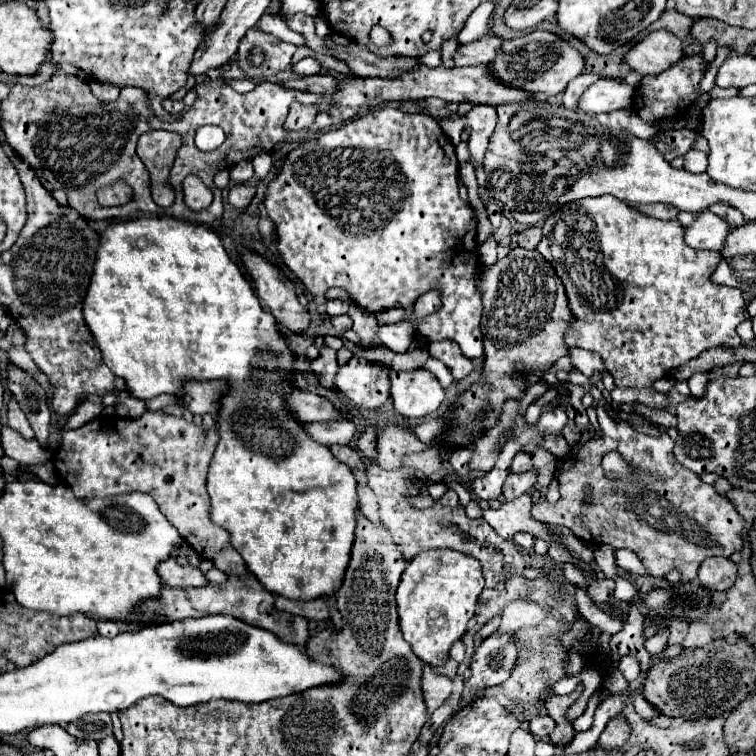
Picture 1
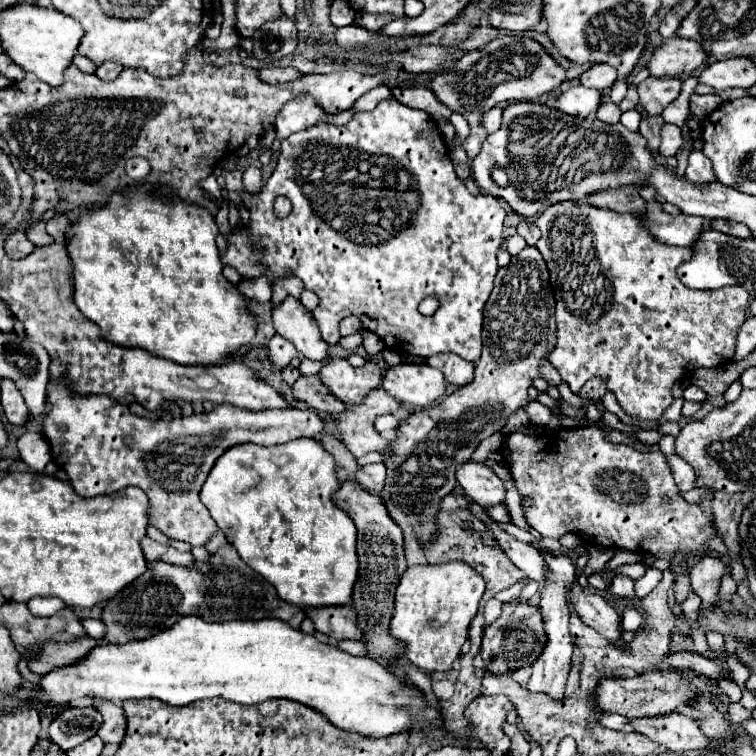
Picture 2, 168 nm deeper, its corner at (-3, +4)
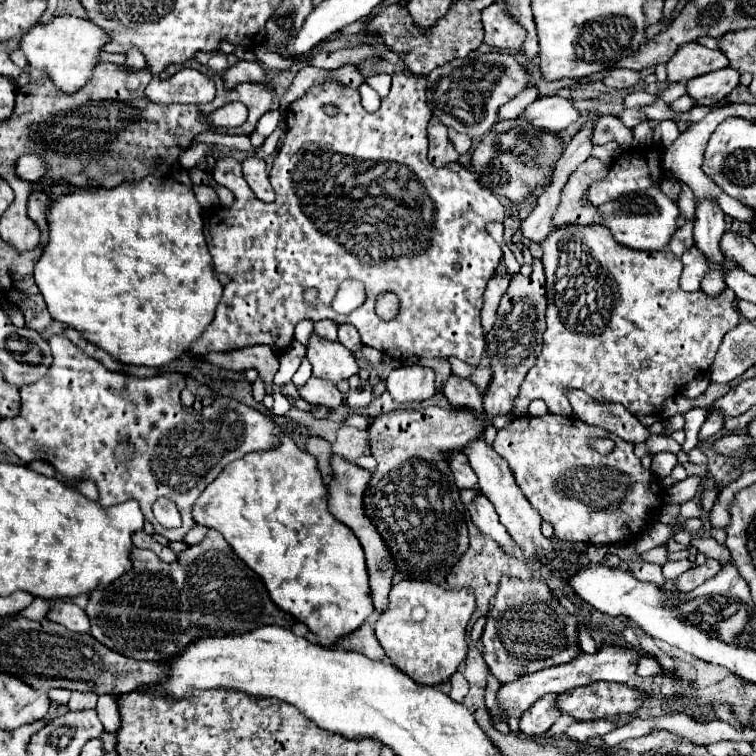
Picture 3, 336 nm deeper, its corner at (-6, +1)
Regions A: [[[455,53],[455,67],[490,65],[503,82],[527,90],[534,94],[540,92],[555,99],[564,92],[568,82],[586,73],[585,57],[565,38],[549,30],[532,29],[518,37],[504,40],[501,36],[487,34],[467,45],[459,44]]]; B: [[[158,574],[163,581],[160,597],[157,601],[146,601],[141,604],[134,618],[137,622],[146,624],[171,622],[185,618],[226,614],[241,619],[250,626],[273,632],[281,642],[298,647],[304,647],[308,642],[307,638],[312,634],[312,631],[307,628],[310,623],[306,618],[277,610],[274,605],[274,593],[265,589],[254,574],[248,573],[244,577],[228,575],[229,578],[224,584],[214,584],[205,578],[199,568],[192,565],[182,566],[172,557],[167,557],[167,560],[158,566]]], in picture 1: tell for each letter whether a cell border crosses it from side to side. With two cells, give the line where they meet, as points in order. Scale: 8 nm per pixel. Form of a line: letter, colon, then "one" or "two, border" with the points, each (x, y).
A: two, border (504, 40), (501, 45), (500, 55), (490, 64)
B: two, border (209, 583), (202, 588), (185, 589), (169, 588), (163, 585)

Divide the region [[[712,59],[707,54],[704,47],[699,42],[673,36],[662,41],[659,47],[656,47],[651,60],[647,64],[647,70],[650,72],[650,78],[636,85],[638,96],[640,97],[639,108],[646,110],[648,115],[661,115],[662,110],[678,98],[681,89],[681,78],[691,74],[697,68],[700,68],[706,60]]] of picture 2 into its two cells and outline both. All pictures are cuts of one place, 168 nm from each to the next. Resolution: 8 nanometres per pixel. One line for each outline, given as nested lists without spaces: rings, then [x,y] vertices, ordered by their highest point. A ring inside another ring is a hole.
[[[673,36],[656,47],[647,70],[656,78],[682,78],[700,68],[708,59],[712,59],[711,55],[699,42]]]
[[[651,76],[636,85],[640,97],[639,108],[648,115],[661,115],[662,110],[678,98],[682,81],[679,77],[656,78]]]

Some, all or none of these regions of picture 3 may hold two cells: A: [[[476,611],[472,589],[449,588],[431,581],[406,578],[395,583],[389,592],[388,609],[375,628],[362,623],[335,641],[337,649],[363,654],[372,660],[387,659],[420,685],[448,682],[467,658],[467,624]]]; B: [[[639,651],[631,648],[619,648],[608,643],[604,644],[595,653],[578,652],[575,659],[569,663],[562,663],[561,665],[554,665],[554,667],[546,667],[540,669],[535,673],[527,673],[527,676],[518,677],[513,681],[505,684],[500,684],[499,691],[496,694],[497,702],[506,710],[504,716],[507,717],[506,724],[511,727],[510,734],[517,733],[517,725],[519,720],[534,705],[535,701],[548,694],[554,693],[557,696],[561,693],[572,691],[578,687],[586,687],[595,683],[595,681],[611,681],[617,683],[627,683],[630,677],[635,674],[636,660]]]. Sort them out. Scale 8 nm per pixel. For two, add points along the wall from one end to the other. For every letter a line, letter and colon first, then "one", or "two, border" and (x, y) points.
A: two, border (374, 628), (373, 632), (383, 649), (385, 658)
B: one

